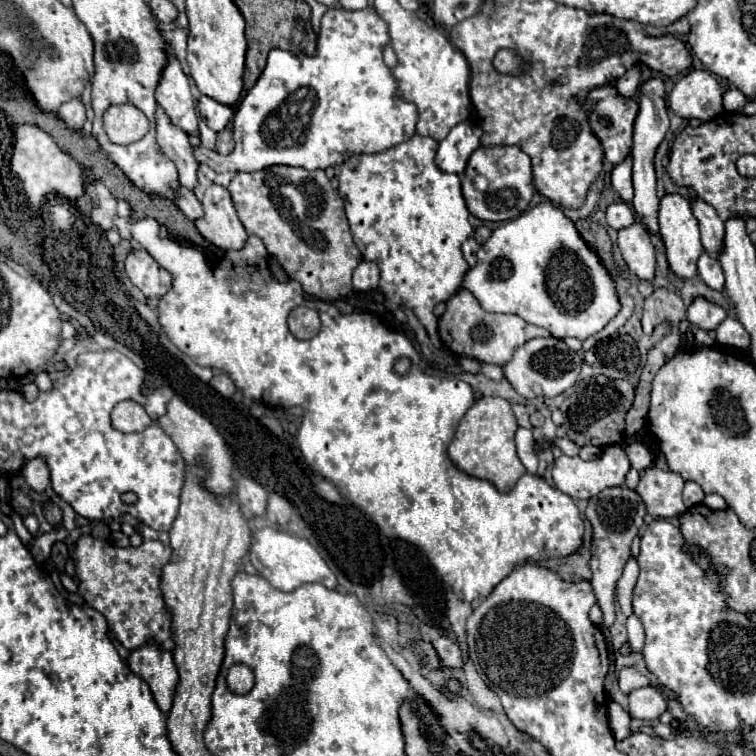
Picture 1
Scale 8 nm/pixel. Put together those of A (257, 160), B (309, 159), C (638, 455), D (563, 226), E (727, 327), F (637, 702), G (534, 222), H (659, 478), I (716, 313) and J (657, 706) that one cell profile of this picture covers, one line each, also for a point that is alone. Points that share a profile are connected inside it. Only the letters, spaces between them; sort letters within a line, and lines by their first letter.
A B
C
D G
E
F J
H
I

